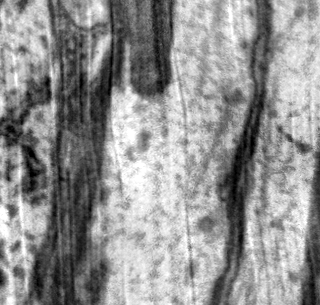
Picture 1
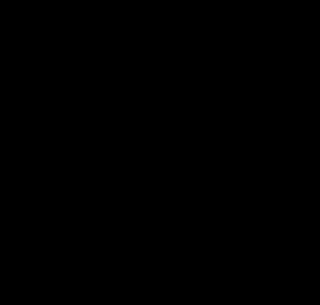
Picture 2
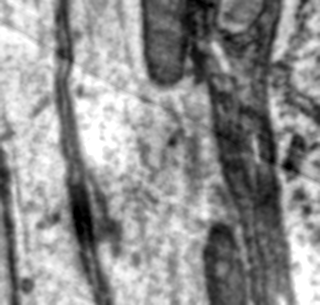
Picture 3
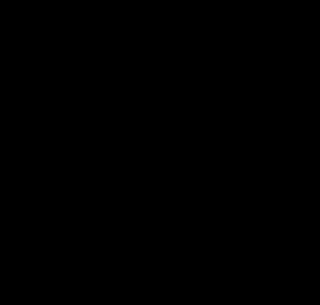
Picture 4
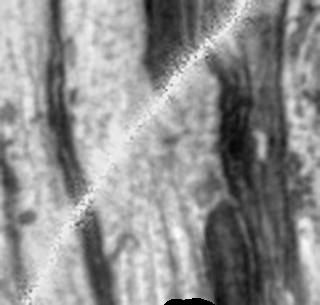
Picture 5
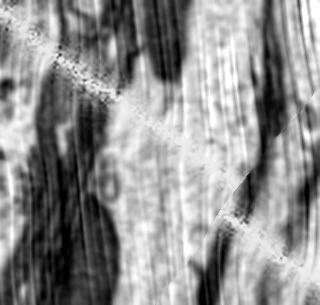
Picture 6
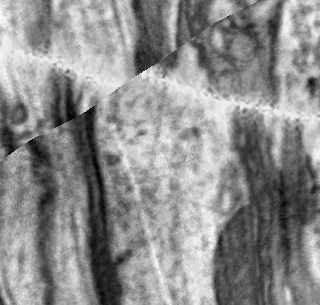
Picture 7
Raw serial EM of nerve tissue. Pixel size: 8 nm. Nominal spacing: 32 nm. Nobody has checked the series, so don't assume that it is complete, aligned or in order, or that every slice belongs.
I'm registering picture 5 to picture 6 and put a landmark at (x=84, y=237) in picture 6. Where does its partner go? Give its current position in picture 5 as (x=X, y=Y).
(x=235, y=242)

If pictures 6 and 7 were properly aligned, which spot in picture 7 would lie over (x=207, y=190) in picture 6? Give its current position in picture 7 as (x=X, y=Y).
(x=136, y=206)

